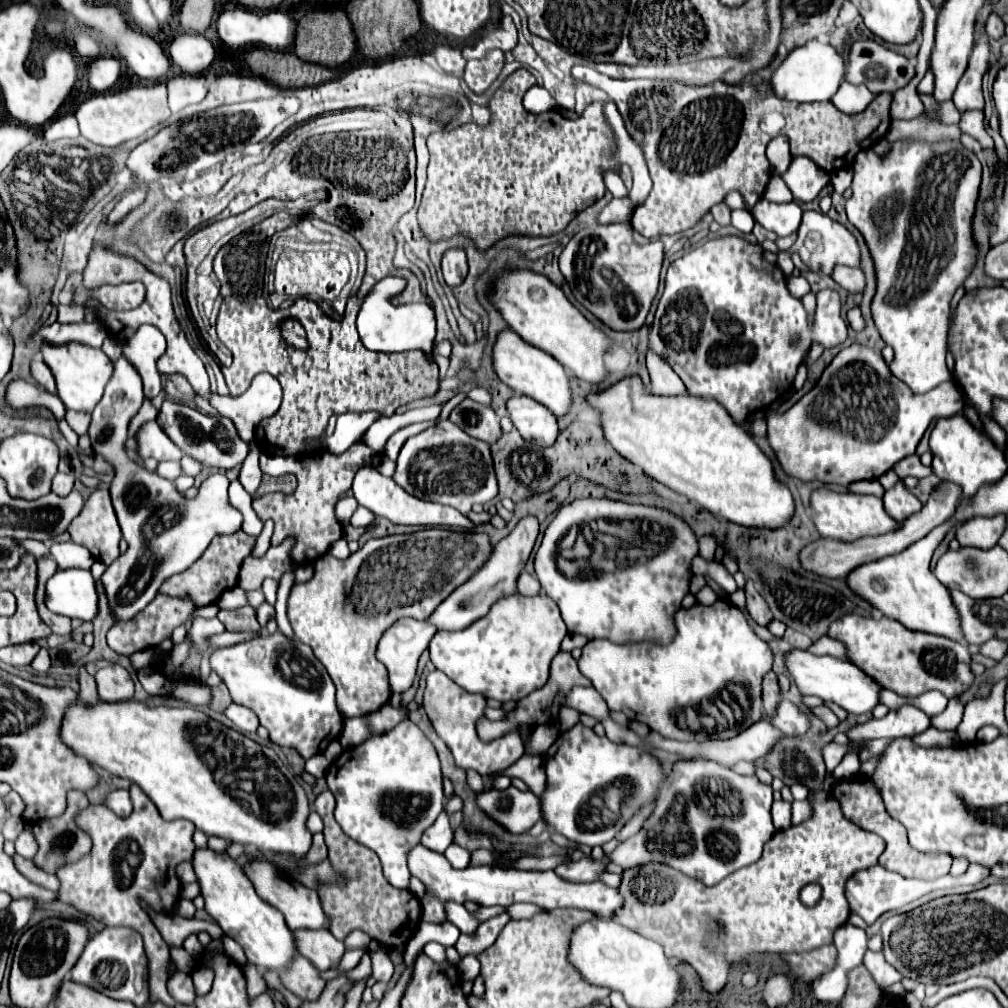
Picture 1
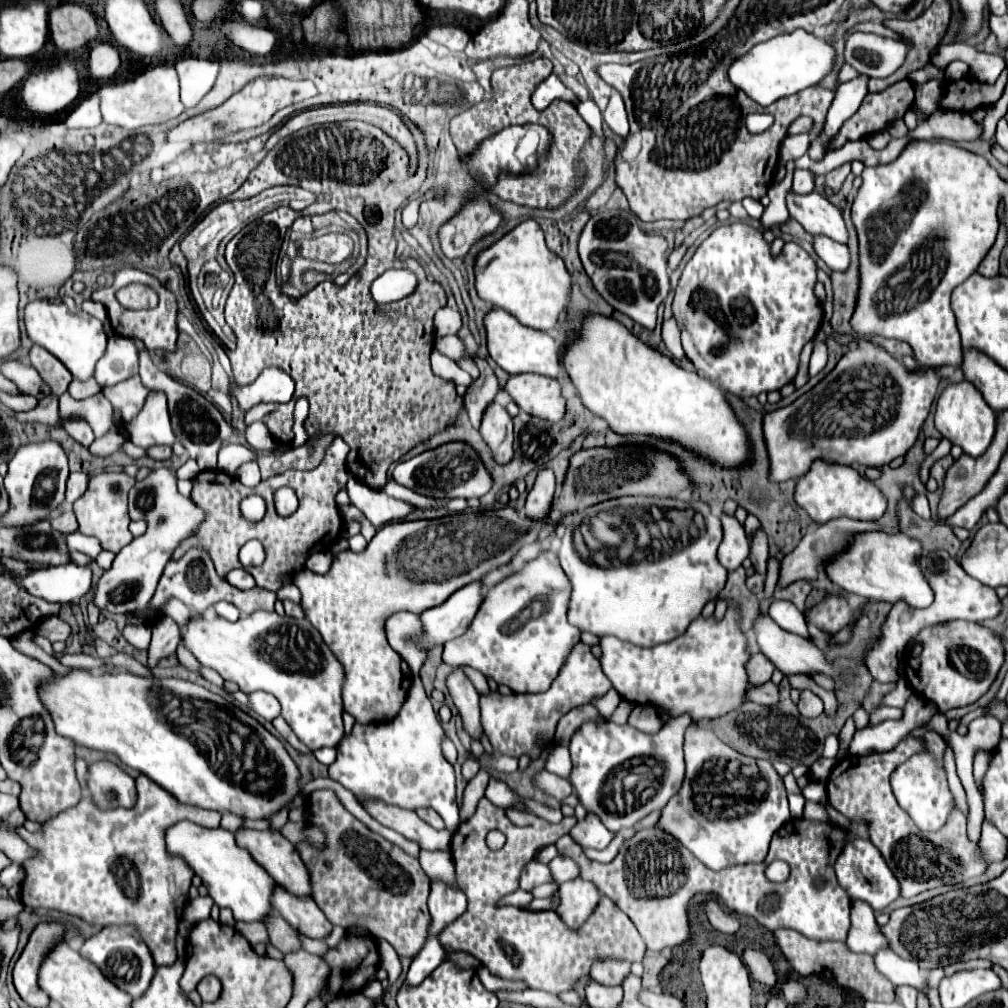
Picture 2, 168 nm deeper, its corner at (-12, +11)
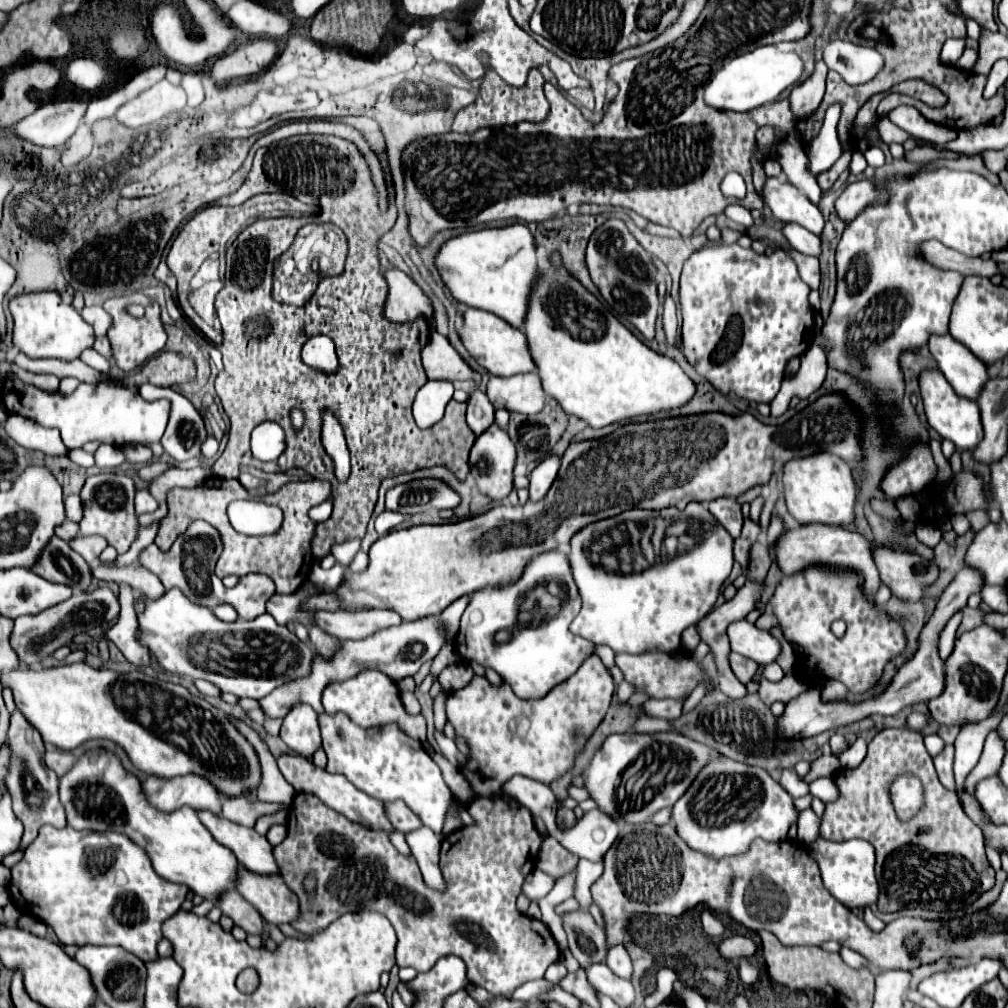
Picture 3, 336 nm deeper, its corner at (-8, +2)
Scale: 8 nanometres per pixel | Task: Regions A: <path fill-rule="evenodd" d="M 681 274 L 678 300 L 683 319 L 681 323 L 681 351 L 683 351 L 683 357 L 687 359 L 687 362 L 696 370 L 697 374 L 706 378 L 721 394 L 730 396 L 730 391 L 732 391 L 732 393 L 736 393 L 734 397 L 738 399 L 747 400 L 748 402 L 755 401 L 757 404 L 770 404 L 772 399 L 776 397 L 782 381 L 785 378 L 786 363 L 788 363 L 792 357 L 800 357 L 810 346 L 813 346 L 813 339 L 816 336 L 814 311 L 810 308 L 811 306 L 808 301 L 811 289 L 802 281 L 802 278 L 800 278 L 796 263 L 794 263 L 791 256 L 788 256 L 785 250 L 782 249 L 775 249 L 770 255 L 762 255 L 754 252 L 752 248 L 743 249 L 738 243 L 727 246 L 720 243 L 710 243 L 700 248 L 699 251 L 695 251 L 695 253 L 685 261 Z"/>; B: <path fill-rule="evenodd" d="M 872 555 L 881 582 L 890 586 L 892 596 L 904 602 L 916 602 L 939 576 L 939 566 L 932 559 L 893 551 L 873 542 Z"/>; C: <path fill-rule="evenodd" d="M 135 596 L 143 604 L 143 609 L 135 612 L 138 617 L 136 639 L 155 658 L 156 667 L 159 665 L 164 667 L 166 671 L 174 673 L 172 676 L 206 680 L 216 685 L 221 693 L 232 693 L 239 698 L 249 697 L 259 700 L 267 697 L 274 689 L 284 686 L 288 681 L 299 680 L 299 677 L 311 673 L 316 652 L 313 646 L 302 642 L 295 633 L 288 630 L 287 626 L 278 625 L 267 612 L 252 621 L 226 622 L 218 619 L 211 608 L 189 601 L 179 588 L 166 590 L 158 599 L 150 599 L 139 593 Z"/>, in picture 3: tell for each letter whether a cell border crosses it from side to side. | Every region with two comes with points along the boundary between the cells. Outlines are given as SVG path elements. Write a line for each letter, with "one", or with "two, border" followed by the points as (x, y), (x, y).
A: one
B: one
C: one

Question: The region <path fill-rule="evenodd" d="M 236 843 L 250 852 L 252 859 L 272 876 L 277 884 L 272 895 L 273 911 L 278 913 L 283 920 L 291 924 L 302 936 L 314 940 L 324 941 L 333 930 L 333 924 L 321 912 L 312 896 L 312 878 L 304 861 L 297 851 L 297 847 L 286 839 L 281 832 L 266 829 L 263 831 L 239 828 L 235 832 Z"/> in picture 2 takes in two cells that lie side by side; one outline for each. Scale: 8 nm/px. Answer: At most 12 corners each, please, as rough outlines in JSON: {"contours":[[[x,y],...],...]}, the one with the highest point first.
{"contours":[[[239,828],[236,843],[277,886],[312,896],[297,847],[281,832]],[[277,886],[273,911],[302,936],[324,941],[333,924],[311,897]]]}

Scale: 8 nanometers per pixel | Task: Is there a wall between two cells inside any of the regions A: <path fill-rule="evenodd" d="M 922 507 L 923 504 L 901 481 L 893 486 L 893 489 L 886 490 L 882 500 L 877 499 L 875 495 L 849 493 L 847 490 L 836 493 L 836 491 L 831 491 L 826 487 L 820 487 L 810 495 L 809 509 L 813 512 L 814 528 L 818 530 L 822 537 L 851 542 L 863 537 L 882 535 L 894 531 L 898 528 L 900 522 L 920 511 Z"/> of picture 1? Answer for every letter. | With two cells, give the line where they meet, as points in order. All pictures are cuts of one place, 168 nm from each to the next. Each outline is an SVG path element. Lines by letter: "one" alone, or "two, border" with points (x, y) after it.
A: two, border (882, 500), (883, 509), (898, 524)

